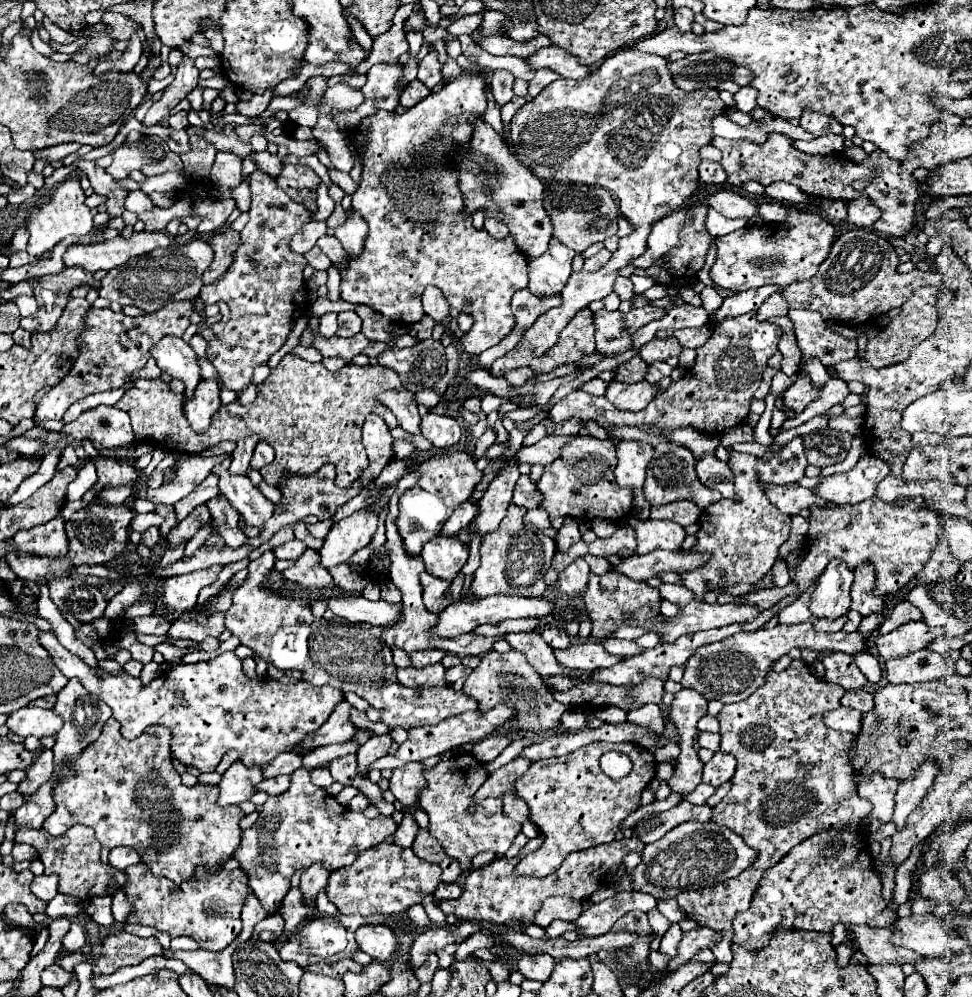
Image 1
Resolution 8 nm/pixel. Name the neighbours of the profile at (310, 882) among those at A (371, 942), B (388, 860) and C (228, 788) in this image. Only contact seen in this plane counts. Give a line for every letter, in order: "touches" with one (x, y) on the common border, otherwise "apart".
A: apart
B: touches (328, 880)
C: apart

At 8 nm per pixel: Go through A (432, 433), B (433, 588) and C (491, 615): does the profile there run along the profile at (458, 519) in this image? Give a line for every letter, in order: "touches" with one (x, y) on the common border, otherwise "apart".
A: apart
B: apart
C: apart

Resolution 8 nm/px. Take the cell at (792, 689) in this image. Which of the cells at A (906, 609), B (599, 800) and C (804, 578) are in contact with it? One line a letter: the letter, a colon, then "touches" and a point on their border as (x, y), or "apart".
A: apart
B: apart
C: apart

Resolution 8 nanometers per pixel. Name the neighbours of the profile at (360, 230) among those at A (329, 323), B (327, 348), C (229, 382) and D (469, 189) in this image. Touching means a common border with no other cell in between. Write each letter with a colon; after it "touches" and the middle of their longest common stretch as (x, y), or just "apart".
A: apart
B: apart
C: apart
D: apart

